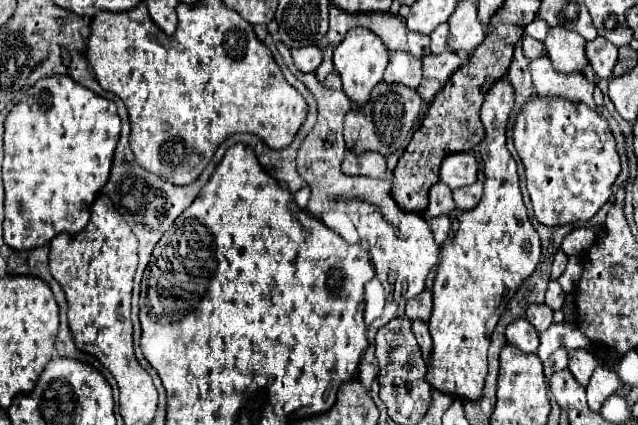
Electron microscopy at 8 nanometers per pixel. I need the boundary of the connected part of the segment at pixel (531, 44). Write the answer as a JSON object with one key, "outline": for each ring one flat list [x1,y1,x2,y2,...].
{"outline":[[523,35,523,55,527,59,537,59,543,55,543,43,537,39,531,39,529,35]]}

